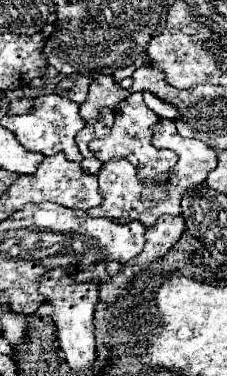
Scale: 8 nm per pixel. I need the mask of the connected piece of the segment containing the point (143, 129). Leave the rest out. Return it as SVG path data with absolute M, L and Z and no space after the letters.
M131 94L127 100L123 100L117 110L115 110L115 122L111 126L111 134L103 136L103 138L95 138L89 144L89 150L95 154L97 160L101 162L109 162L113 158L123 158L129 160L135 168L137 168L137 178L139 180L151 180L155 184L167 182L169 180L169 168L173 168L177 164L177 154L171 150L157 150L151 144L151 134L153 134L153 124L159 122L159 116L147 108L147 104L143 102L141 94Z

